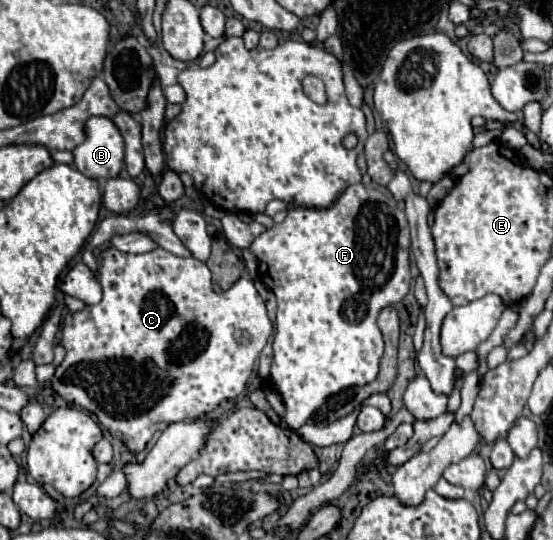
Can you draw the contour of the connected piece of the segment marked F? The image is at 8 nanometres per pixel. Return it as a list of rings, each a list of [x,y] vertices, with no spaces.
[[[356,183],[328,209],[288,209],[288,217],[260,233],[252,241],[250,251],[258,257],[260,279],[278,299],[276,337],[272,343],[274,359],[266,381],[280,393],[286,405],[284,423],[296,431],[326,397],[348,387],[366,385],[378,377],[384,341],[376,317],[392,301],[402,301],[410,289],[408,221],[386,187]]]

